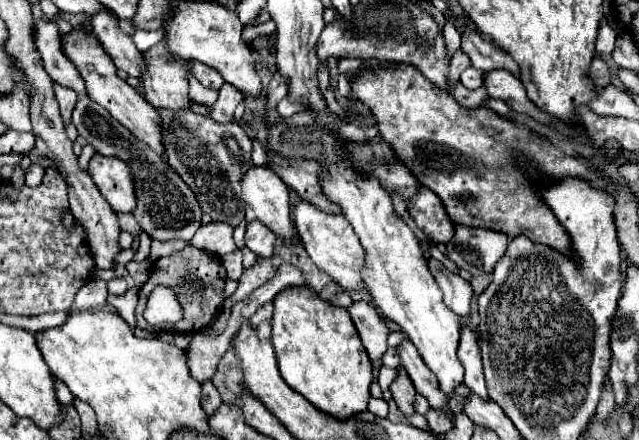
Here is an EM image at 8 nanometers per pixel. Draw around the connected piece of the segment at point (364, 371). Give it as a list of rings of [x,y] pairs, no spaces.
[[[286,288],[274,300],[272,346],[276,350],[280,376],[318,410],[338,420],[366,410],[372,364],[346,308],[318,298],[312,290]]]

